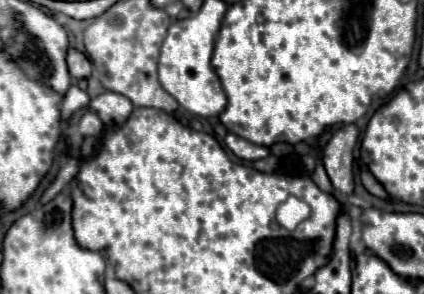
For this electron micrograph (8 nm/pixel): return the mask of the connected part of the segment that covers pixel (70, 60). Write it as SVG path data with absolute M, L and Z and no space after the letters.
M75 48L67 50L67 66L69 66L69 74L73 78L89 78L91 76L89 58L83 52L75 50Z

